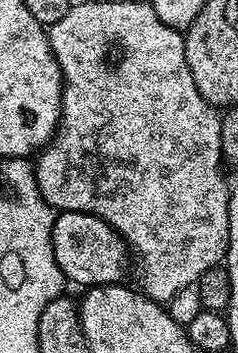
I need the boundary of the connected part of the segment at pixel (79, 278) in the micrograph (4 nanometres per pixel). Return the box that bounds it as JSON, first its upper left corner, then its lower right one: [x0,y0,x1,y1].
[50,211,128,285]

